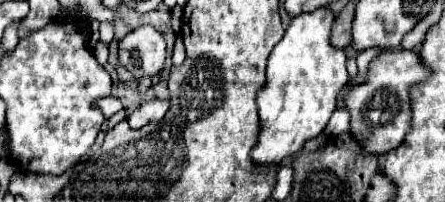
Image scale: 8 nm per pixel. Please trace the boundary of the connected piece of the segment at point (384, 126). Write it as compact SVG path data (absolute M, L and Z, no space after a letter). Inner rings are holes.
M391 50L383 52L371 60L367 76L363 82L353 84L343 96L345 108L351 114L351 136L359 142L363 154L387 154L399 142L411 126L411 106L409 106L409 88L427 78L427 68L423 66L417 52L411 50Z

